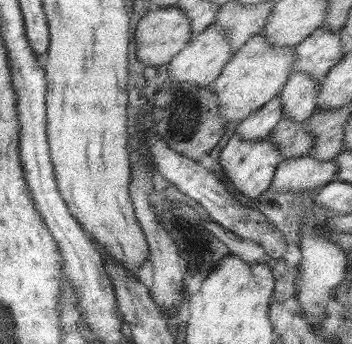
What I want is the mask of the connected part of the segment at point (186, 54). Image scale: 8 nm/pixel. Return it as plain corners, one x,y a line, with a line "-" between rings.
215,22
207,25
201,33
190,38
180,52
167,64
167,80
172,82
191,82
197,87
205,87
213,83
221,73
224,65
232,58
234,51
229,45
225,31
215,25

